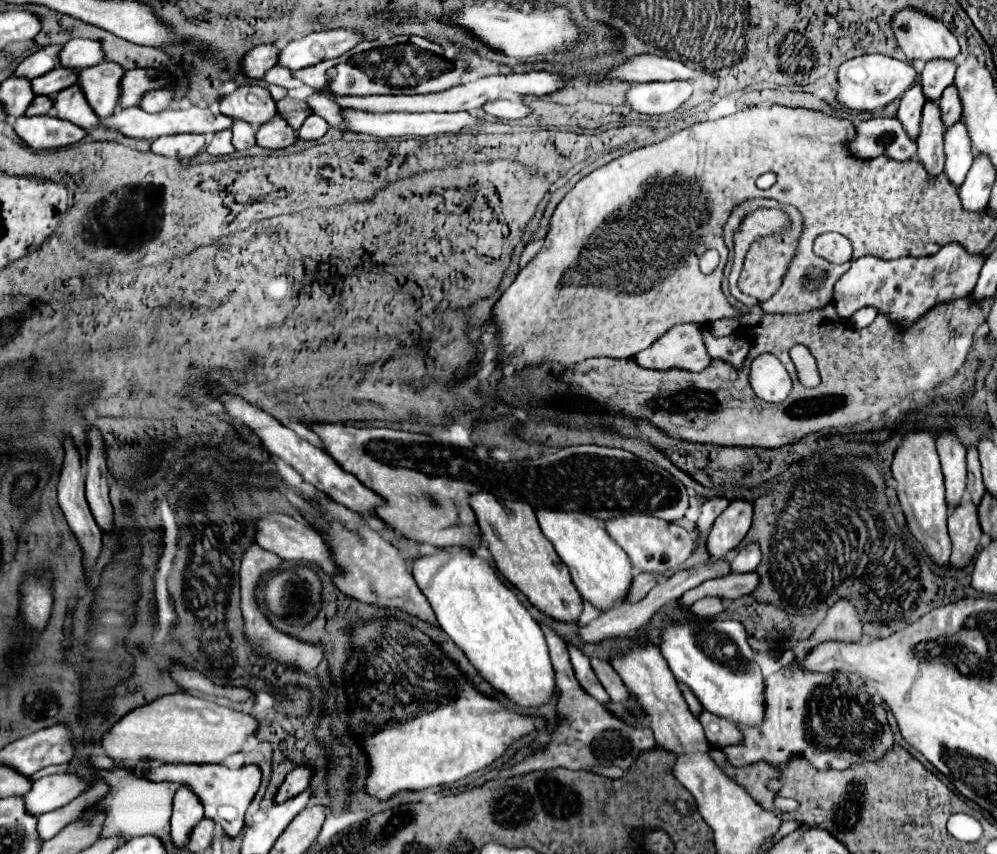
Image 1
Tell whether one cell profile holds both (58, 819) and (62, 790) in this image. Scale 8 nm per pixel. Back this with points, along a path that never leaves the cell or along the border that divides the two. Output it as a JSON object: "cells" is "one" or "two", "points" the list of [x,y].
{"cells":"two","points":[[37,816],[43,815],[48,811],[55,811],[60,809],[60,807],[65,807],[70,801],[79,797],[88,789]]}

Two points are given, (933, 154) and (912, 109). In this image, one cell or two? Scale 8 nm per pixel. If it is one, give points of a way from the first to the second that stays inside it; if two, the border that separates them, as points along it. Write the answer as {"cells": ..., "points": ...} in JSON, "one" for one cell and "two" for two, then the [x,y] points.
{"cells":"two","points":[[916,140],[920,134],[922,111],[925,102]]}

